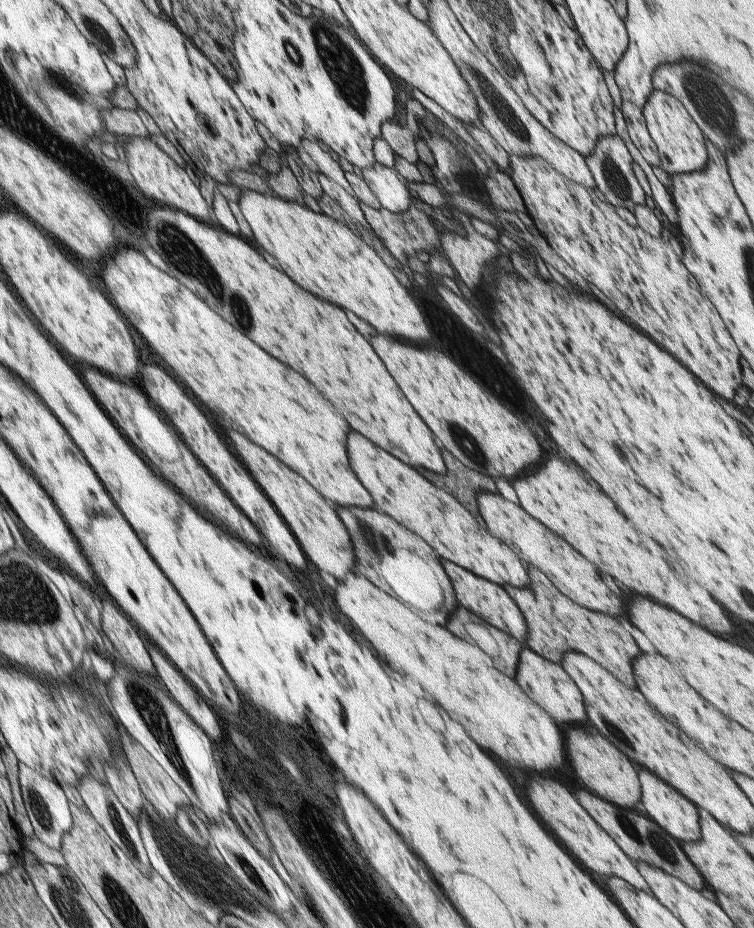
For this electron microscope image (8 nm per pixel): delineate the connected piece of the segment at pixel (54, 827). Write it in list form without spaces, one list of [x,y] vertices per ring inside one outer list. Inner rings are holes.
[[[17,764],[19,766],[19,788],[21,788],[21,798],[23,798],[23,806],[27,812],[27,818],[33,826],[33,836],[37,836],[45,846],[57,850],[61,848],[61,834],[67,834],[67,830],[73,826],[73,818],[71,818],[71,810],[69,810],[69,802],[65,800],[61,788],[57,782],[43,778],[39,772],[35,772],[33,768],[25,766],[25,764]]]

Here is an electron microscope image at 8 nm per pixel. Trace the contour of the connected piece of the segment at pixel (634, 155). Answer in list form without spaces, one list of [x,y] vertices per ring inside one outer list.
[[[613,104],[613,108],[611,108],[611,116],[613,116],[615,134],[623,140],[623,144],[625,144],[625,148],[627,148],[631,160],[643,170],[643,174],[645,174],[645,178],[647,178],[647,182],[649,182],[649,194],[651,194],[653,202],[655,202],[655,204],[659,206],[659,210],[667,216],[669,224],[671,224],[671,226],[677,226],[677,212],[675,212],[675,206],[673,206],[673,198],[669,196],[669,192],[665,190],[665,186],[655,178],[651,164],[647,164],[647,162],[641,158],[641,154],[637,152],[637,148],[635,148],[633,142],[629,140],[629,134],[627,134],[627,128],[625,128],[625,118],[623,118],[621,110],[619,110],[615,104]]]

